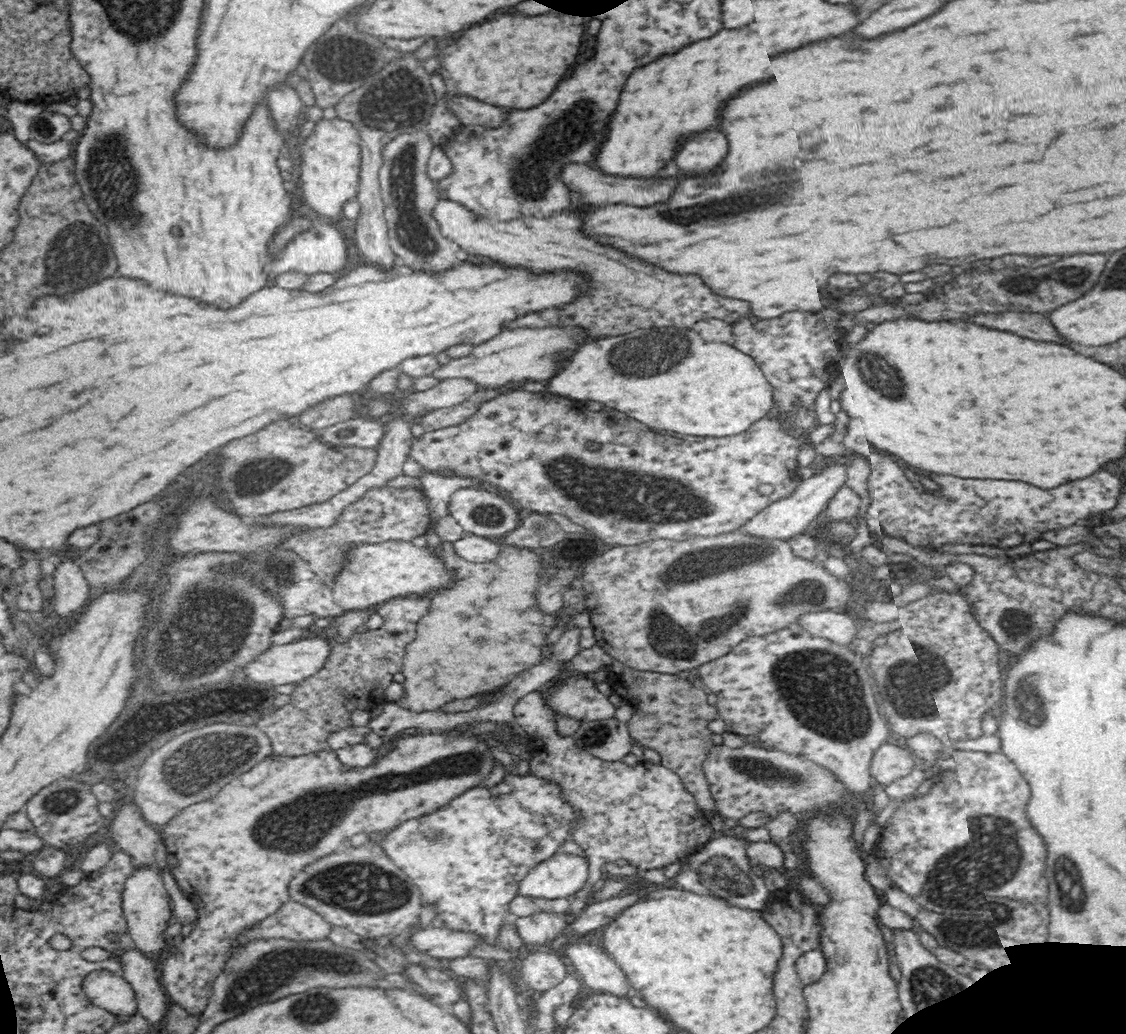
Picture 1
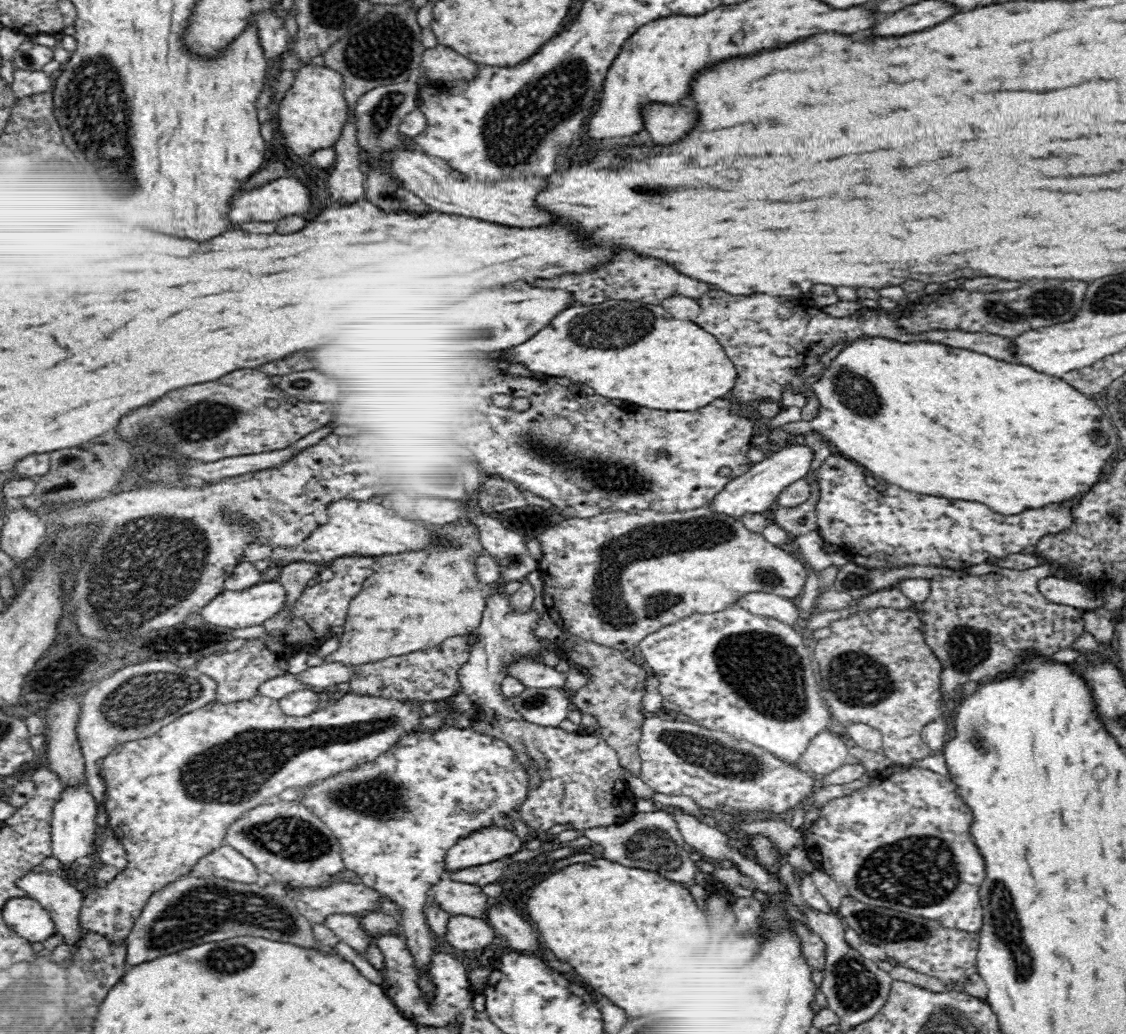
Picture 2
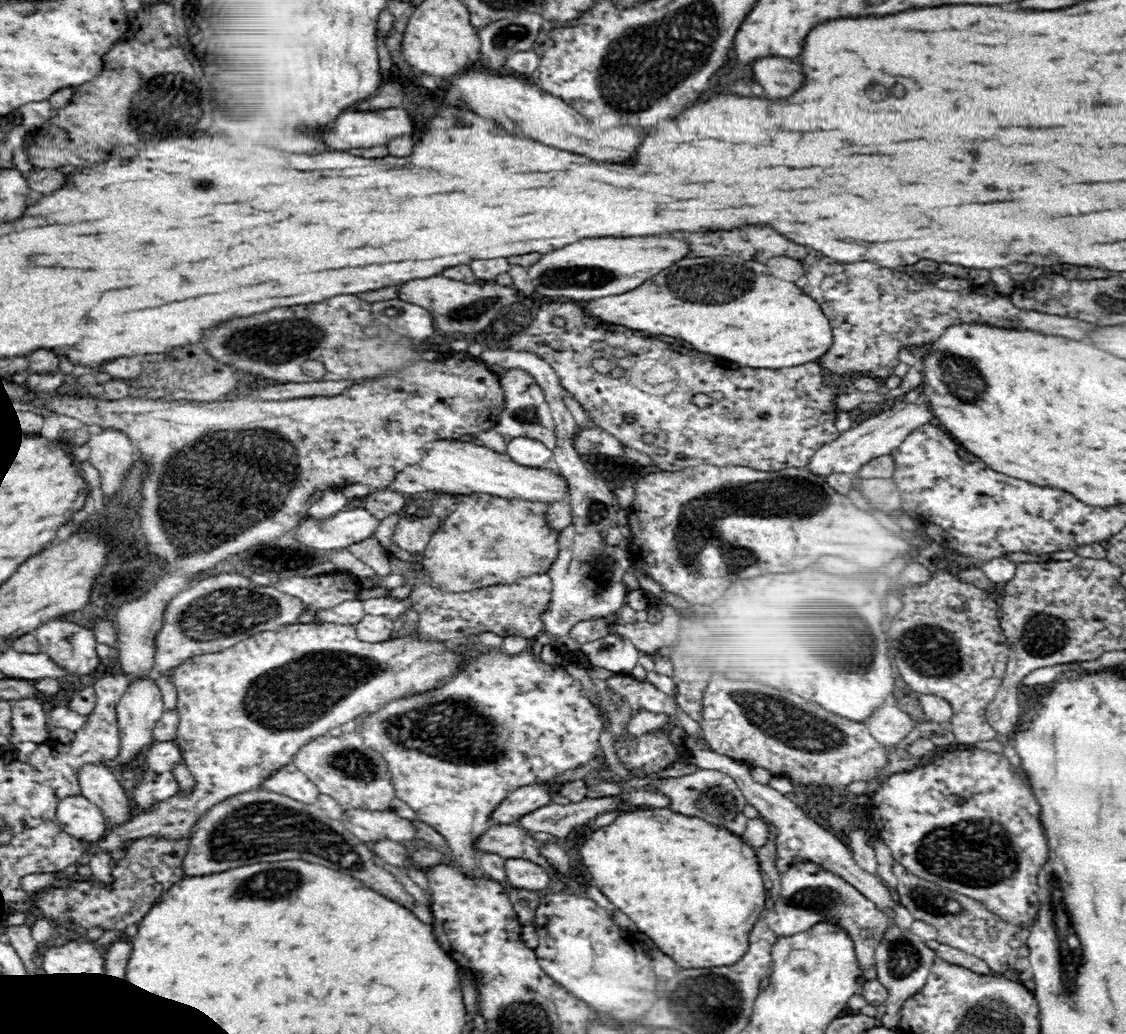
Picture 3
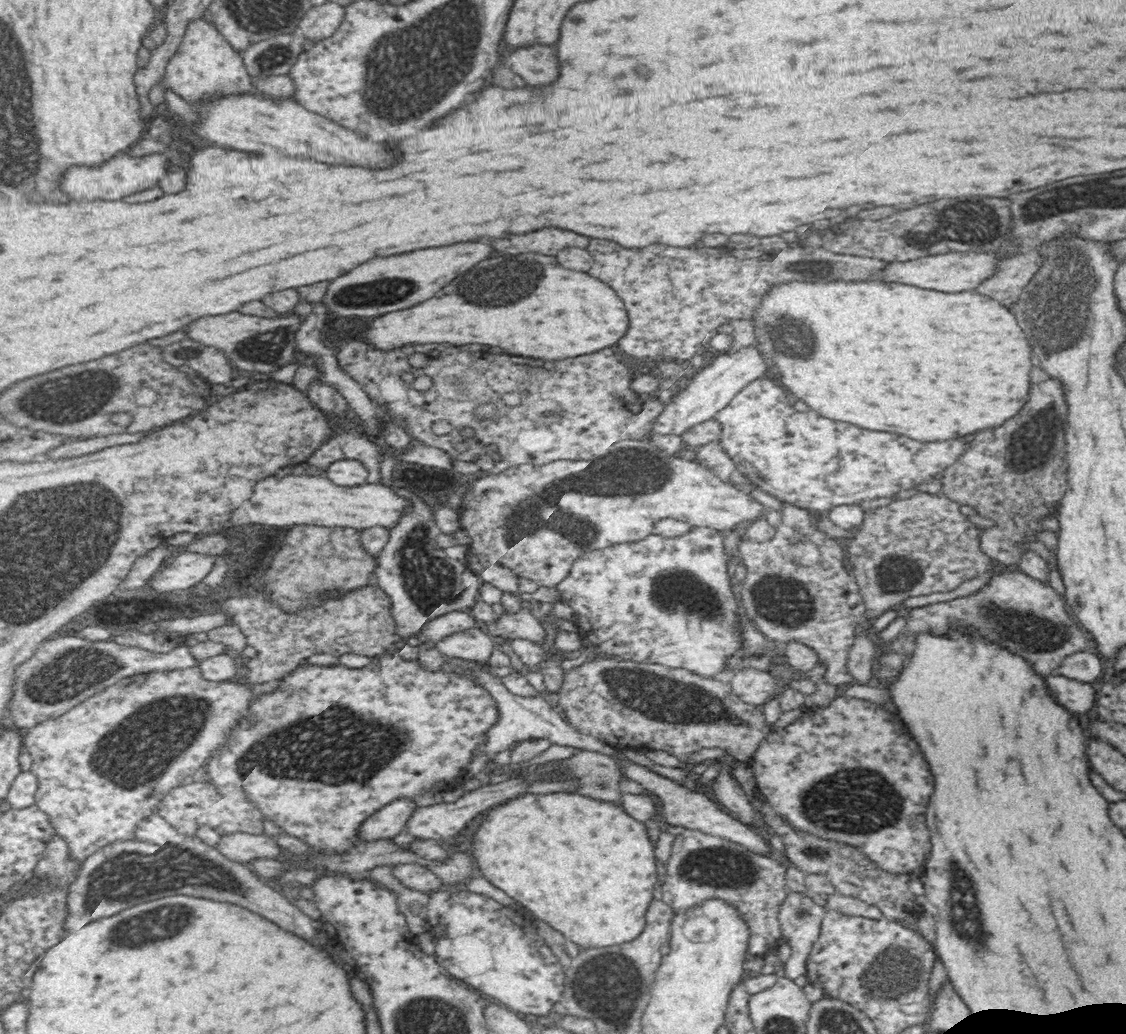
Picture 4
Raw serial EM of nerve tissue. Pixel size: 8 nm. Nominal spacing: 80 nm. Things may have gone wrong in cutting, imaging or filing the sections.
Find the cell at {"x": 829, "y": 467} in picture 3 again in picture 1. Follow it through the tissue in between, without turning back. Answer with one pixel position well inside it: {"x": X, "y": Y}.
{"x": 788, "y": 517}

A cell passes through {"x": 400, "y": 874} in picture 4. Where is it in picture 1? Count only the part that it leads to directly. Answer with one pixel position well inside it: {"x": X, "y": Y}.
{"x": 543, "y": 971}

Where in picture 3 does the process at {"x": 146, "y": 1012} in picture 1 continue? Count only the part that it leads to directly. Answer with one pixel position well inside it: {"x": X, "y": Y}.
{"x": 96, "y": 783}

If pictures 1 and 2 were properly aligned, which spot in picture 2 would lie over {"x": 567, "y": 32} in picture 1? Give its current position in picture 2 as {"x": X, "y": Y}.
{"x": 559, "y": 0}

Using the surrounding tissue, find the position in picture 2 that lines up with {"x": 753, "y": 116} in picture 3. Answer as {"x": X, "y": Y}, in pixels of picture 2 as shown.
{"x": 635, "y": 157}

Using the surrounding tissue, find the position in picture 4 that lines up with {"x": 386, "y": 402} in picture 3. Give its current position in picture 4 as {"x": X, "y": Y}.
{"x": 199, "y": 443}

